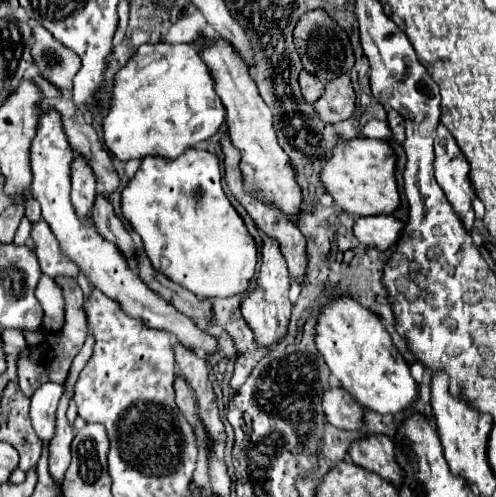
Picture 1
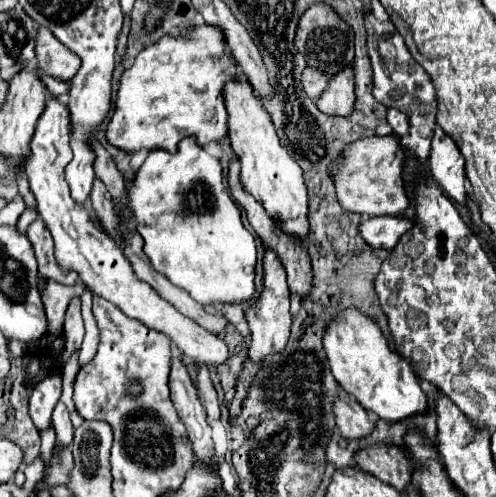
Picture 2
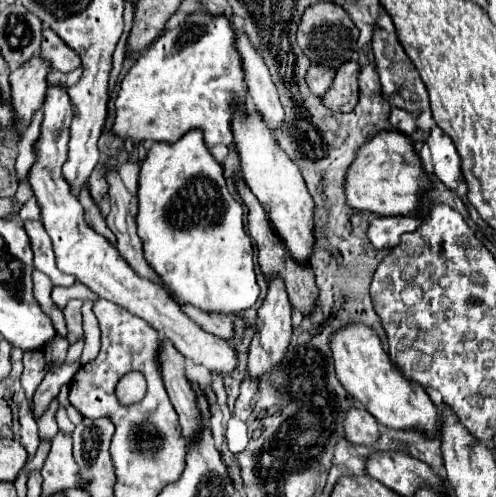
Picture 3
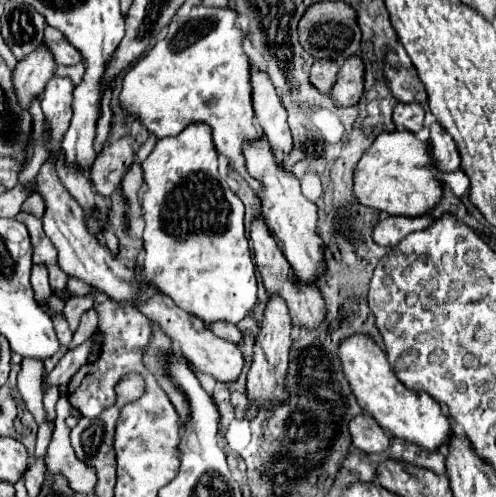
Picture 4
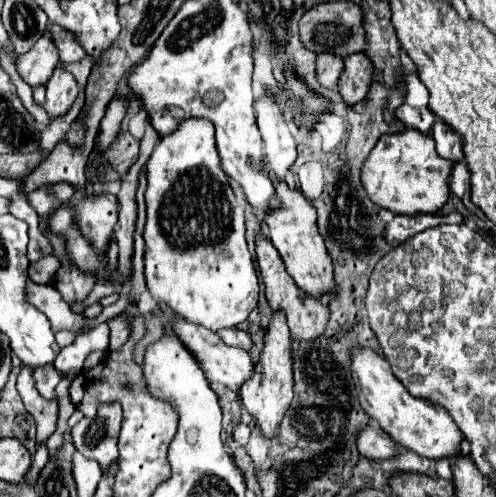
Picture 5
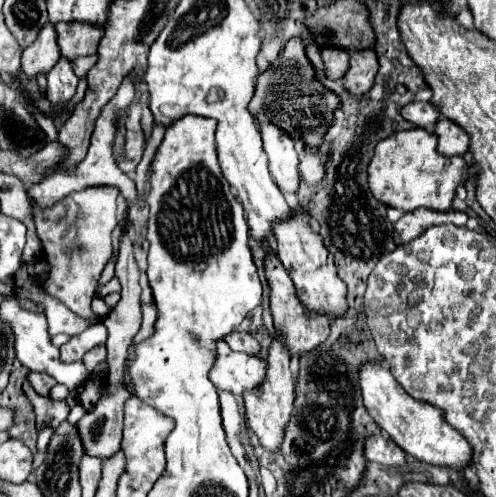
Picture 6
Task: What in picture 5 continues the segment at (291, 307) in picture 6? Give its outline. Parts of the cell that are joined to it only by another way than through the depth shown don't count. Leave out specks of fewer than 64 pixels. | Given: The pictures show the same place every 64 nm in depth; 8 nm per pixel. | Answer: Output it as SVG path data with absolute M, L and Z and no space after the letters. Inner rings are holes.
M260 236L256 240L256 254L258 254L260 272L262 272L262 278L264 278L264 284L266 284L266 300L268 300L268 304L274 312L284 312L286 314L286 322L288 322L292 340L294 342L312 342L312 340L320 338L326 332L326 324L330 320L328 306L320 300L312 300L312 298L304 296L296 288L292 276L288 276L288 272L284 268L284 262L280 260L280 254L276 252L276 248L272 246L272 242L268 238Z

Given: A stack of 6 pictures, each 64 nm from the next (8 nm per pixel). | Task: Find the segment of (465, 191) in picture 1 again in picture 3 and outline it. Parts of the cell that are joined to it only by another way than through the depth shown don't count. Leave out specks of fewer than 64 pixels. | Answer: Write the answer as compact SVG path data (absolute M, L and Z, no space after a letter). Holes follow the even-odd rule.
M438 126L432 128L428 146L432 152L432 162L434 162L434 172L436 176L450 188L456 188L456 182L462 178L460 172L460 156L456 152L456 146L450 136L446 136Z

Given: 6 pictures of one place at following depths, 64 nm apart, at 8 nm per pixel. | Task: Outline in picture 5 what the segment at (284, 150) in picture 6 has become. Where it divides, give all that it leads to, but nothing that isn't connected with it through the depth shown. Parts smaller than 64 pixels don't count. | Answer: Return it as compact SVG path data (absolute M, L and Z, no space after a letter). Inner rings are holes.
M260 94L256 100L258 128L264 140L266 168L276 180L292 184L292 164L296 162L296 142L290 134L284 114L270 94Z

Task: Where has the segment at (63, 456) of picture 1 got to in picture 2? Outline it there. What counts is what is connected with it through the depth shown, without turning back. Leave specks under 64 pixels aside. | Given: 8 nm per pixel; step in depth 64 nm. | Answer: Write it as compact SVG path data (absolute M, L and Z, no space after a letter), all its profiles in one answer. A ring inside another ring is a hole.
M62 402L56 404L54 408L54 414L52 414L52 424L56 428L56 442L60 444L70 444L72 442L72 436L74 436L74 426L68 416L68 410Z

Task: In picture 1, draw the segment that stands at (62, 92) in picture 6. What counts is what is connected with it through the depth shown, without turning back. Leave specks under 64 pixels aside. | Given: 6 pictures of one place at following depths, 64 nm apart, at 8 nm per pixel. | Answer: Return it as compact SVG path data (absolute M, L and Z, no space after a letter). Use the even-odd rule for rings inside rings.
M46 110L40 116L38 132L36 132L36 138L30 146L30 164L32 164L30 190L32 190L32 196L40 202L42 218L48 222L52 234L56 236L56 240L60 244L60 252L68 260L72 260L80 268L80 272L84 272L84 276L90 280L90 284L94 288L102 290L108 298L116 300L128 316L142 320L150 328L166 330L166 332L174 334L178 338L178 342L192 352L200 352L200 354L204 352L206 356L216 354L220 350L218 340L214 340L214 336L208 334L206 330L198 328L194 324L194 320L180 314L172 304L164 302L162 296L152 292L136 276L136 272L128 266L128 260L124 260L124 254L118 250L118 246L104 240L98 234L92 218L82 220L76 214L76 210L72 208L72 202L70 202L70 162L72 162L72 158L74 158L74 152L72 152L68 138L64 134L60 112Z

